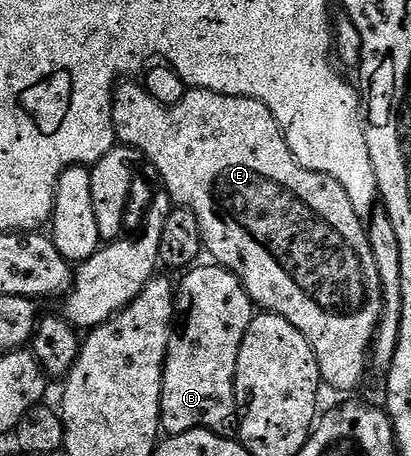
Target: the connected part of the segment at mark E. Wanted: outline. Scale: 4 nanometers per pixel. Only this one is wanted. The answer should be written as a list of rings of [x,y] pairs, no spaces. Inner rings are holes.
[[[123,80],[115,87],[115,94],[111,98],[111,115],[116,139],[122,145],[132,146],[139,151],[146,161],[148,158],[152,168],[159,173],[159,178],[163,181],[162,189],[170,196],[172,203],[176,207],[191,210],[193,216],[197,216],[203,233],[206,253],[208,255],[211,253],[215,257],[212,259],[218,265],[224,266],[237,276],[237,280],[241,280],[245,292],[249,292],[249,296],[260,311],[276,314],[289,320],[289,324],[293,324],[293,328],[297,328],[297,332],[301,332],[301,336],[305,336],[305,340],[309,340],[309,344],[313,348],[313,356],[317,356],[317,368],[322,385],[324,387],[332,386],[335,390],[357,389],[362,384],[363,377],[369,374],[371,341],[379,323],[383,301],[381,300],[381,280],[377,277],[377,263],[373,260],[373,248],[369,248],[364,219],[360,218],[353,208],[353,203],[349,201],[345,188],[341,188],[341,184],[337,184],[337,180],[333,180],[333,176],[313,172],[301,165],[293,156],[273,112],[269,112],[269,108],[265,108],[263,102],[252,98],[225,96],[212,90],[191,88],[180,102],[166,106],[157,104],[157,100],[153,100],[153,96],[149,96],[147,89],[138,81]]]

